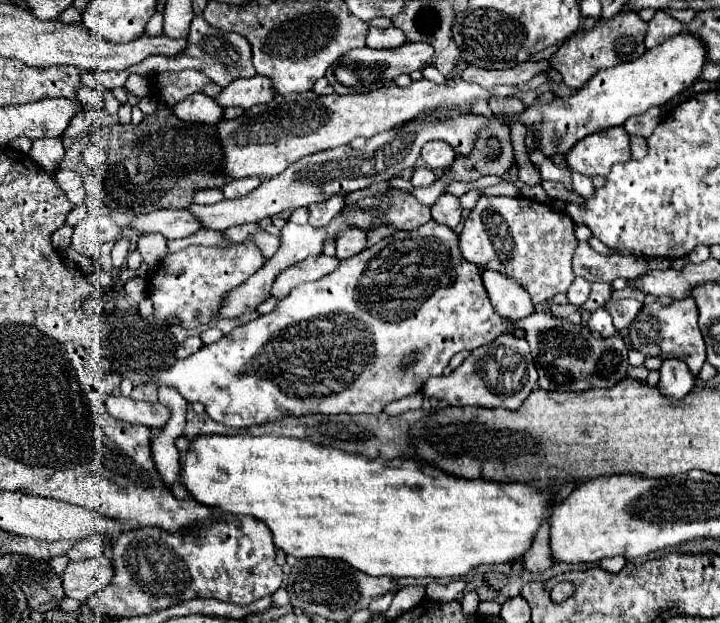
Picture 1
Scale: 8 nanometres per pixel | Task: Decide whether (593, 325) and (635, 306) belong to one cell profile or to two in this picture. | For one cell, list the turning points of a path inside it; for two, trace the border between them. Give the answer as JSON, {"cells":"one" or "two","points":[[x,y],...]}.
{"cells":"two","points":[[605,306],[606,309],[610,312],[611,318],[613,319],[614,327],[617,329],[618,333]]}

